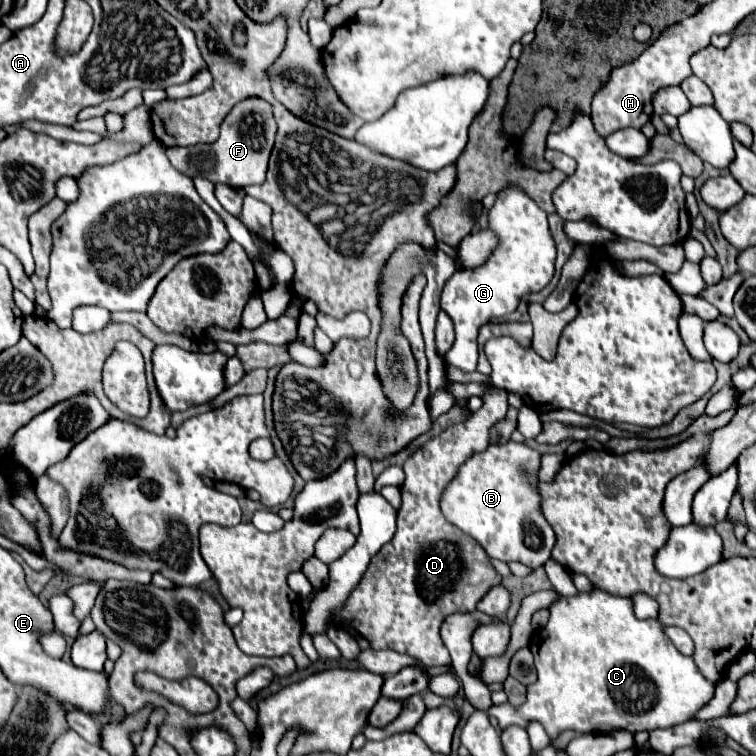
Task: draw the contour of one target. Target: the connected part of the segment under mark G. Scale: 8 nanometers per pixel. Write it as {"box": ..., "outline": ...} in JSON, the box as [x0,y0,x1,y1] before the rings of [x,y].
{"box":[440,186,556,372],"outline":[[[516,186],[502,190],[488,212],[486,230],[494,232],[498,238],[498,246],[492,250],[488,260],[478,268],[456,270],[442,290],[440,306],[454,320],[456,328],[456,342],[444,354],[444,360],[462,372],[476,372],[476,336],[480,326],[512,314],[522,296],[540,292],[554,276],[556,246],[548,230],[546,212],[538,208],[526,192]]]}

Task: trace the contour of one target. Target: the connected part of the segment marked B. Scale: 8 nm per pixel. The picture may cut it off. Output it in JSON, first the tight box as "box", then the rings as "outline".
{"box":[442,442,556,568],"outline":[[[508,442],[488,446],[460,466],[456,478],[442,494],[442,514],[468,536],[474,536],[490,558],[502,562],[522,562],[530,568],[550,560],[556,536],[544,516],[540,516],[540,498],[536,496],[540,452],[526,444]]]}

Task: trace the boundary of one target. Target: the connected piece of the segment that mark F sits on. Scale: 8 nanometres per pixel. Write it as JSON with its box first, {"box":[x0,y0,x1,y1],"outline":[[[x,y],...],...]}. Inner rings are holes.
{"box":[166,98,276,188],"outline":[[[248,98],[231,110],[220,127],[219,138],[214,144],[196,144],[196,146],[172,146],[166,150],[170,164],[186,174],[188,178],[208,178],[210,182],[228,184],[232,188],[246,188],[252,182],[262,184],[266,178],[268,156],[274,144],[276,122],[272,118],[268,102],[260,98]],[[258,114],[258,118],[256,118]],[[260,122],[260,124],[258,124]]]}

